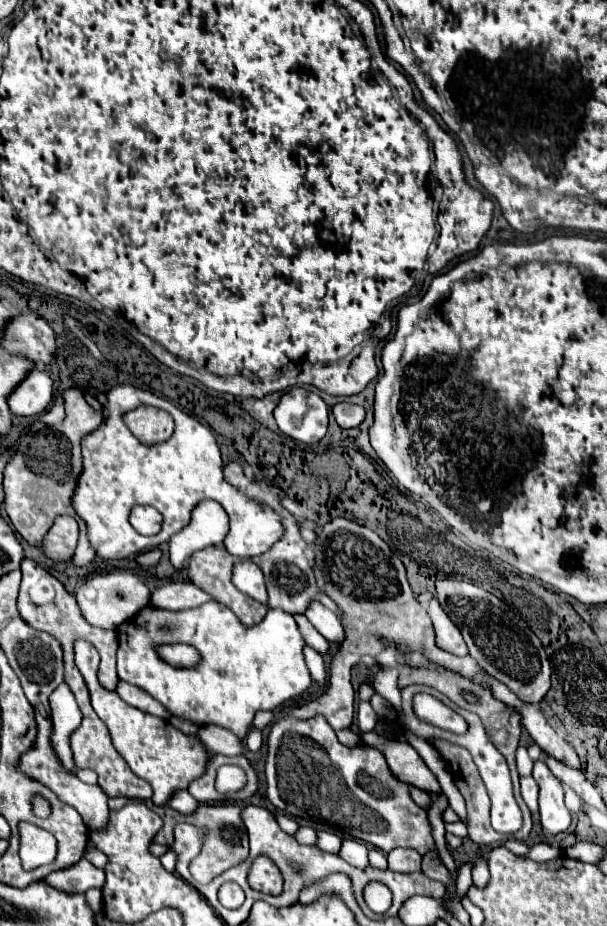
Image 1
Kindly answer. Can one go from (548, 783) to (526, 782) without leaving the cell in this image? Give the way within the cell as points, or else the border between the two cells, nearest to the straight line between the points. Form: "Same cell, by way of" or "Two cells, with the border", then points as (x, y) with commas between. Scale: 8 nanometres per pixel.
Two cells, with the border (532, 776), (535, 778), (535, 781), (539, 786), (538, 806), (540, 813)

